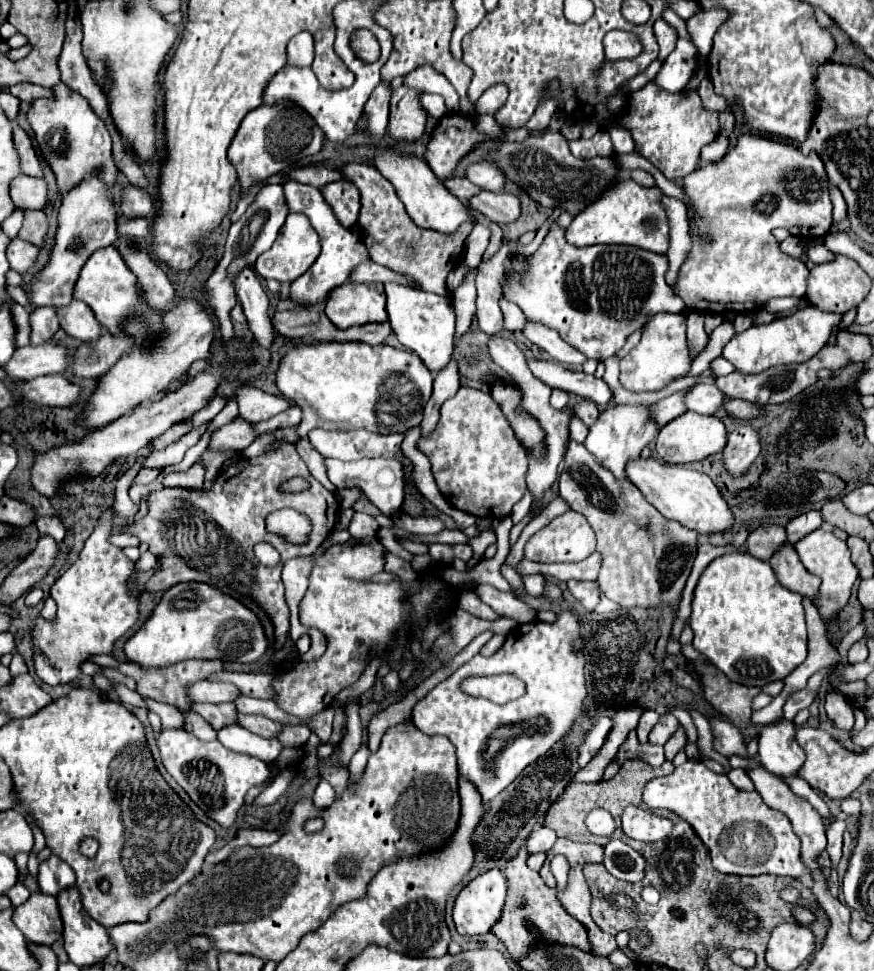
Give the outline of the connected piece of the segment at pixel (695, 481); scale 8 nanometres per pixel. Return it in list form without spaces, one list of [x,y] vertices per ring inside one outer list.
[[[636,457],[626,463],[626,475],[664,517],[676,519],[678,523],[698,531],[700,535],[722,533],[722,529],[726,529],[726,525],[734,521],[730,507],[726,505],[710,477],[704,473],[660,463],[654,457]]]

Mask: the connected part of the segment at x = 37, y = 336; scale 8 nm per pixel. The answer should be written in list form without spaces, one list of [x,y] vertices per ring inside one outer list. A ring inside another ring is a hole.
[[[38,307],[38,309],[34,309],[30,313],[30,325],[32,325],[32,345],[50,341],[52,335],[60,329],[56,307]]]

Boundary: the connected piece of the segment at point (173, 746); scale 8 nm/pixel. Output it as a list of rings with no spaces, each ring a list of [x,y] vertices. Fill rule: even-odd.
[[[166,729],[158,735],[162,763],[190,799],[222,827],[230,827],[238,809],[244,805],[244,795],[250,787],[268,779],[268,763],[250,755],[232,755],[220,741],[204,743],[184,729]]]

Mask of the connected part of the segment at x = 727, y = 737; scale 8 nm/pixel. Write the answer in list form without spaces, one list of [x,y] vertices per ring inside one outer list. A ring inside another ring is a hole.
[[[712,719],[710,725],[712,725],[712,733],[714,733],[714,749],[720,755],[724,755],[724,757],[738,755],[738,757],[744,757],[744,759],[750,759],[750,761],[756,759],[756,757],[748,755],[744,735],[732,723],[726,723],[726,721],[720,721],[720,719]]]

